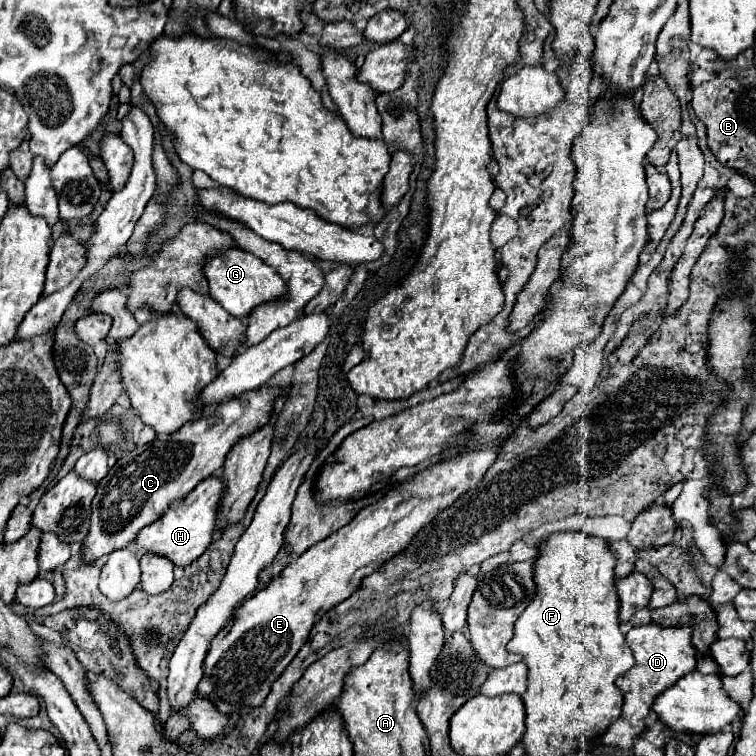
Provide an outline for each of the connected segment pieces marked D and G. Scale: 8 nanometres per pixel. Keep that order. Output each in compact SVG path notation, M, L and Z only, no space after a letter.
M645 624L635 626L627 632L627 644L633 650L635 666L627 670L627 674L617 678L617 686L623 690L625 704L621 716L607 728L607 732L599 738L605 746L621 746L631 748L633 738L645 732L645 716L651 712L655 698L671 688L679 676L689 674L695 670L697 664L697 650L691 644L691 626L659 626L659 624Z
M231 248L227 252L221 252L219 256L213 256L207 262L203 272L209 280L211 298L219 302L235 318L247 318L249 310L255 310L261 304L279 300L287 292L283 278L271 266L267 266L261 258L253 256L251 252L245 252L239 248Z

